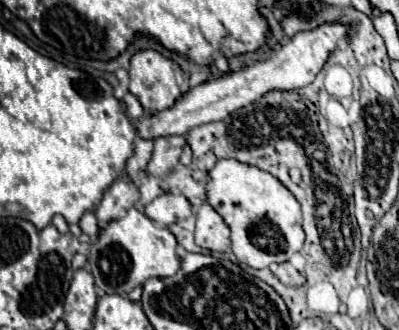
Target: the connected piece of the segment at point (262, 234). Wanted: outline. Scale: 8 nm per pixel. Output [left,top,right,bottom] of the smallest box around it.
[206,158,304,268]

